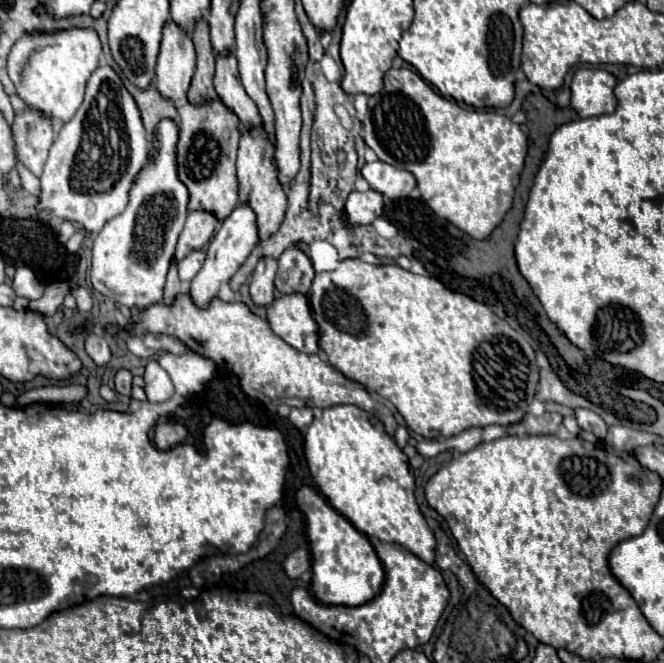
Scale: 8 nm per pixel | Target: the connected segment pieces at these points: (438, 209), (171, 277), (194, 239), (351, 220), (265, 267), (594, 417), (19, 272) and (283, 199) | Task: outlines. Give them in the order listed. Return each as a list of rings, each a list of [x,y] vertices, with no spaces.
[[[390,69],[384,75],[384,89],[368,99],[368,113],[362,121],[364,141],[380,161],[410,171],[422,193],[422,199],[440,217],[462,229],[474,239],[486,239],[500,225],[512,207],[514,189],[524,169],[528,151],[528,135],[508,117],[494,111],[462,109],[456,101],[438,95],[412,69]]]
[[[172,261],[170,263],[170,269],[168,269],[168,281],[166,281],[166,289],[164,289],[164,299],[166,303],[172,303],[174,297],[178,293],[182,293],[184,289],[184,283],[178,279],[178,269],[176,269],[176,263]]]
[[[204,209],[190,211],[188,219],[186,219],[186,225],[184,225],[184,231],[182,231],[180,239],[178,239],[178,247],[176,247],[174,259],[180,261],[190,251],[202,249],[202,245],[206,245],[210,241],[210,237],[216,231],[218,223],[220,221],[218,221],[218,217],[214,213],[208,213]]]
[[[352,191],[344,201],[344,217],[342,221],[346,227],[360,227],[370,225],[376,217],[382,215],[382,195],[378,191]]]
[[[260,257],[250,281],[250,295],[256,305],[268,305],[274,299],[274,277],[278,261],[274,257]]]
[[[580,407],[580,409],[574,409],[574,415],[576,415],[576,421],[578,421],[580,429],[594,433],[598,439],[606,437],[608,425],[604,423],[604,419],[598,413],[592,413],[590,409],[582,409]]]
[[[28,267],[16,269],[12,287],[18,297],[28,297],[28,299],[40,299],[44,293],[44,285],[36,279],[36,275]]]
[[[264,125],[246,129],[242,133],[240,147],[238,147],[238,161],[236,161],[238,181],[240,181],[240,201],[250,203],[250,207],[254,209],[254,213],[258,217],[258,229],[260,229],[262,239],[266,239],[278,231],[278,227],[284,219],[284,213],[286,213],[286,205],[288,205],[286,187],[278,179],[274,153],[276,153],[276,147],[272,145]]]

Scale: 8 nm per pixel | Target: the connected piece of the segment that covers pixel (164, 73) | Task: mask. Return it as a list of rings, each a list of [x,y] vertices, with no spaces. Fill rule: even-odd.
[[[168,19],[164,25],[156,63],[158,91],[168,99],[180,101],[180,97],[186,97],[194,69],[196,69],[196,51],[192,37],[172,19]]]

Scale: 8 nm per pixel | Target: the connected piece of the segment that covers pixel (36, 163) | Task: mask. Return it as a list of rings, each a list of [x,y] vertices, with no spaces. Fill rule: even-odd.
[[[26,107],[24,113],[14,115],[12,135],[16,143],[16,161],[40,177],[48,159],[48,149],[54,143],[54,121]]]

